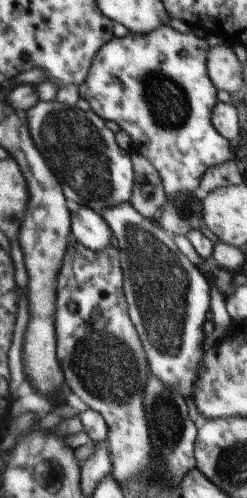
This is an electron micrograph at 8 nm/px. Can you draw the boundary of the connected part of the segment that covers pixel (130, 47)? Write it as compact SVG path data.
M171 25L160 26L147 34L128 32L126 36L113 37L97 51L85 82L79 86L79 94L89 102L90 109L103 120L114 121L138 144L141 153L159 171L167 198L175 194L193 194L202 197L201 177L209 168L229 162L231 146L212 123L212 110L218 103L217 88L209 77L206 37L194 33L181 33Z

